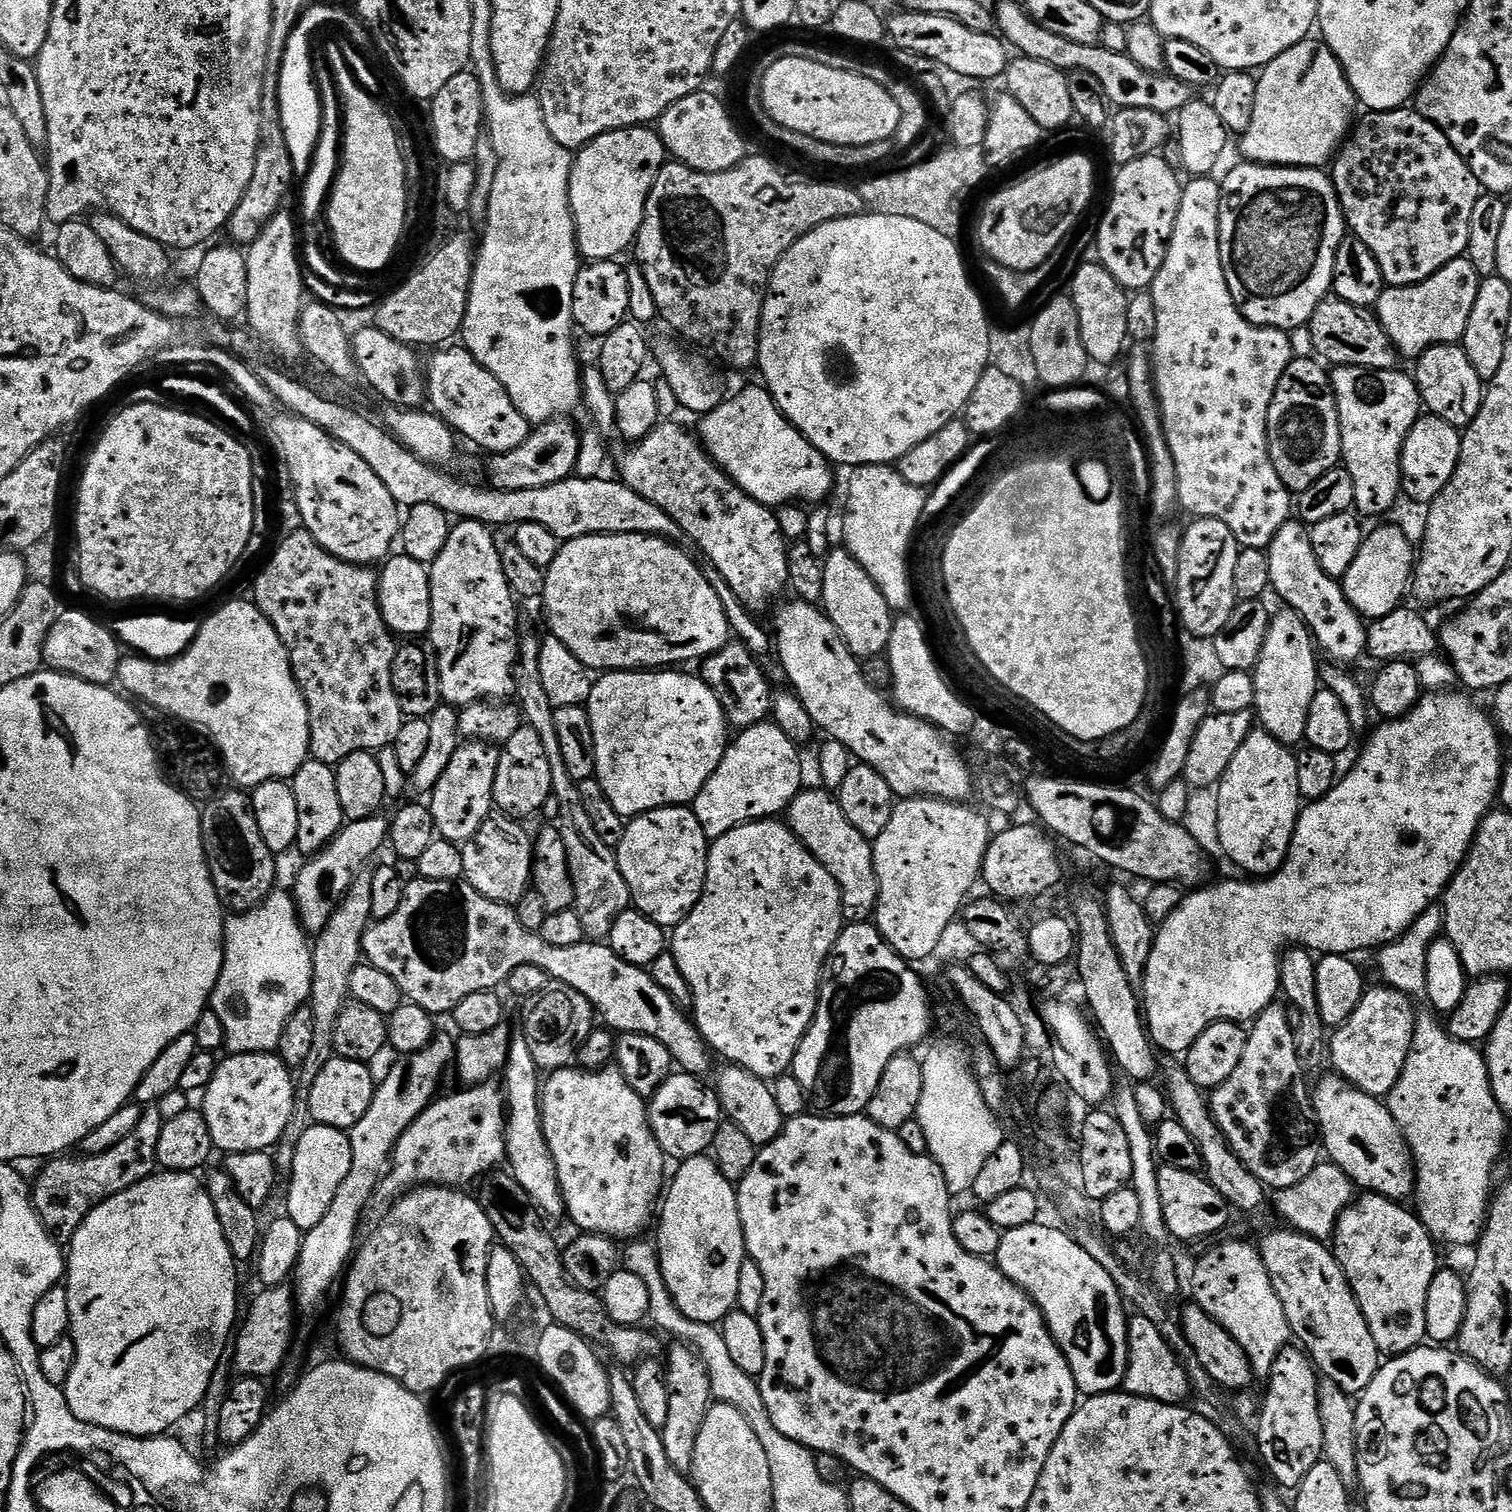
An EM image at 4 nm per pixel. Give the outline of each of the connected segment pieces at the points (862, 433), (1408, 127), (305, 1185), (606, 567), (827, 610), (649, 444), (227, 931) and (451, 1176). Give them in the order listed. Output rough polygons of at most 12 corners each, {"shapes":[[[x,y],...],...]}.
{"shapes":[[[869,211],[774,266],[758,369],[833,465],[968,405],[961,245]],[[1369,111],[1330,164],[1385,285],[1467,253],[1480,183],[1420,111]],[[312,1124],[294,1150],[286,1216],[306,1233],[350,1174],[345,1129]],[[583,536],[547,631],[589,670],[722,650],[718,601],[658,536]],[[847,548],[823,557],[822,611],[861,661],[894,609]],[[680,424],[619,479],[666,510],[753,614],[788,588],[773,509]],[[293,893],[224,921],[210,1010],[229,1053],[275,1053],[309,1003]],[[441,1095],[398,1138],[382,1192],[460,1190],[505,1163],[506,1097]]]}

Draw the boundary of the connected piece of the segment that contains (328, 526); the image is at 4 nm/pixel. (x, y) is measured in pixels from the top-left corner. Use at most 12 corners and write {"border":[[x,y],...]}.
{"border":[[291,414],[267,443],[304,528],[379,565],[401,509],[354,450]]}

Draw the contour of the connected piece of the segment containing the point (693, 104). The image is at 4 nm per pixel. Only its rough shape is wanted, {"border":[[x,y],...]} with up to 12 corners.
{"border":[[703,88],[660,115],[673,161],[725,172],[745,159],[723,102]]}

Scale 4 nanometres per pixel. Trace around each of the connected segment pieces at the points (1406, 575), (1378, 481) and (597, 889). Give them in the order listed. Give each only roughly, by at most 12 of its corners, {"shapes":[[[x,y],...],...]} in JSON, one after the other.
{"shapes":[[[1398,526],[1372,529],[1342,577],[1368,620],[1403,603],[1416,548]],[[1331,369],[1354,508],[1401,499],[1402,446],[1422,415],[1401,370]],[[521,623],[515,699],[550,758],[574,905],[607,941],[632,895],[570,778],[538,671],[541,633]]]}

